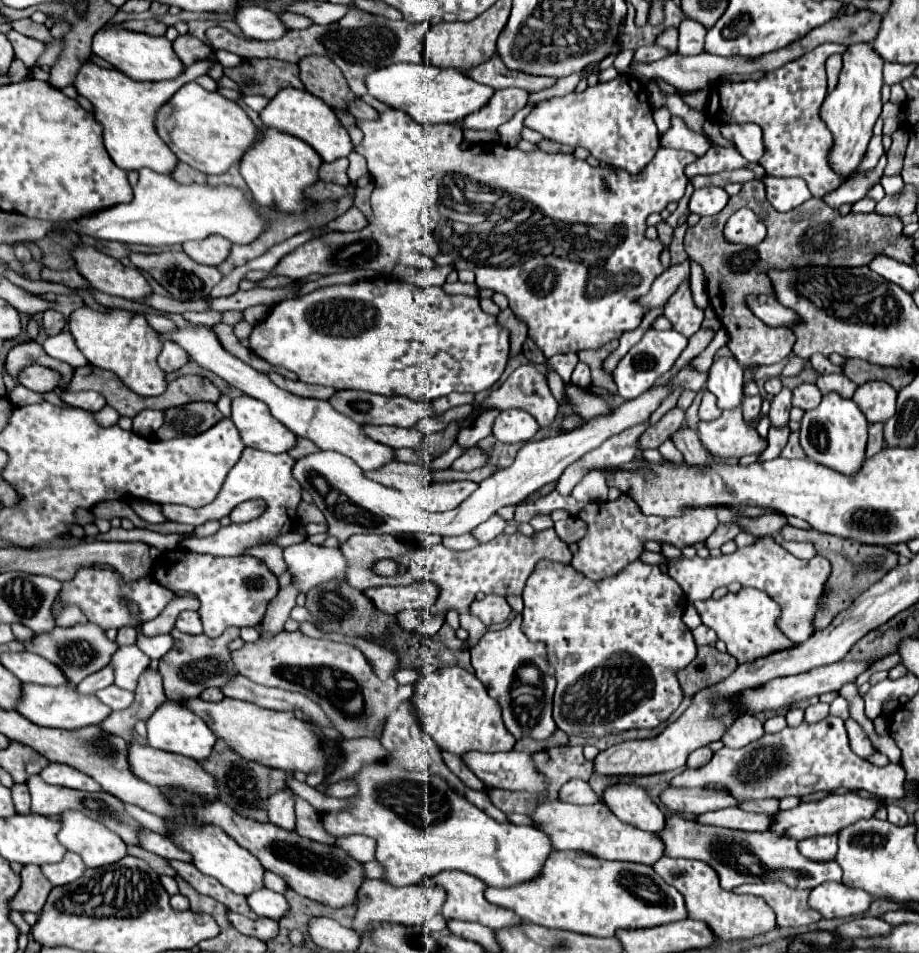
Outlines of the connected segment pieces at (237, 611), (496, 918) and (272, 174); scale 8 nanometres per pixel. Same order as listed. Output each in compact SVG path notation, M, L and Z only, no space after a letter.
M167 551L153 567L153 579L173 593L191 593L201 601L205 635L219 637L227 627L255 627L263 621L269 601L277 595L277 577L255 557L213 557L189 551Z
M441 871L437 875L431 875L431 877L425 877L423 879L423 885L431 885L431 887L443 887L445 893L447 893L447 899L443 903L443 917L455 917L459 921L475 921L475 923L481 923L485 927L491 927L491 929L501 929L503 925L515 925L515 921L521 921L519 917L515 917L515 913L511 913L509 909L503 909L503 907L497 907L497 905L491 905L485 897L483 897L483 889L485 889L485 883L479 881L477 877L469 875L469 873L461 873L461 871Z
M265 127L261 137L247 149L247 153L239 161L239 171L257 201L263 207L275 207L281 213L301 213L307 209L307 199L303 197L303 189L319 181L319 165L321 157L301 139L287 135L283 131Z

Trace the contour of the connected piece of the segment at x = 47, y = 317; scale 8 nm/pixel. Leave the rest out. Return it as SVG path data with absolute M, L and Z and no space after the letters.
M47 311L45 315L43 315L43 325L41 325L41 329L47 333L47 335L57 335L57 333L61 333L63 331L63 327L65 327L65 317L61 315L61 313L57 313L57 311Z

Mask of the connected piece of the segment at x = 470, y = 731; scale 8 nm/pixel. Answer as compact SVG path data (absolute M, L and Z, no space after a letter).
M445 667L435 673L421 676L411 701L425 731L435 739L435 743L441 749L449 753L455 755L465 755L469 751L495 753L511 751L515 745L515 737L511 737L501 719L499 701L491 699L483 683L473 673L461 667Z

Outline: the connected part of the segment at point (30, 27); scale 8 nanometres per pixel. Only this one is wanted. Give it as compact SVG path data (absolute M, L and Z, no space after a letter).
M19 19L19 21L11 21L11 29L15 29L17 33L23 33L27 37L33 37L33 39L39 39L43 43L51 41L51 31L45 27L45 25L39 25L31 19Z

